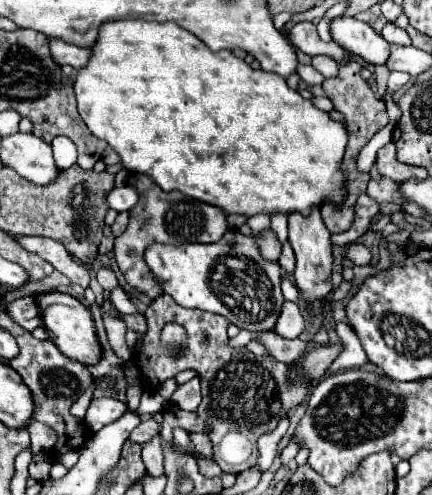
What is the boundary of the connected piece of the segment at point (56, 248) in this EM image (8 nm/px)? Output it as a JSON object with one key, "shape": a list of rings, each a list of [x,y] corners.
{"shape":[[[22,236],[16,240],[28,252],[36,252],[40,258],[48,260],[58,272],[62,272],[66,278],[70,278],[70,282],[80,284],[82,288],[88,288],[90,272],[82,264],[78,264],[60,242],[50,240],[50,238],[40,238],[40,236]]]}

